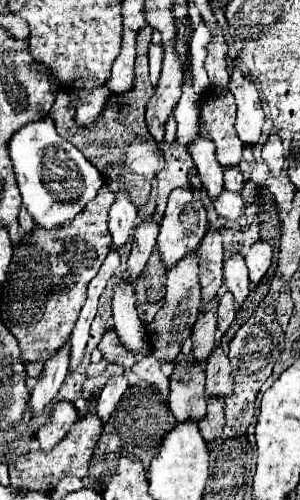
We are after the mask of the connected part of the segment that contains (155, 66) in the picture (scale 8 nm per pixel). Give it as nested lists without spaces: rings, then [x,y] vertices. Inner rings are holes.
[[[150,45],[150,83],[156,87],[162,69],[162,47]]]

